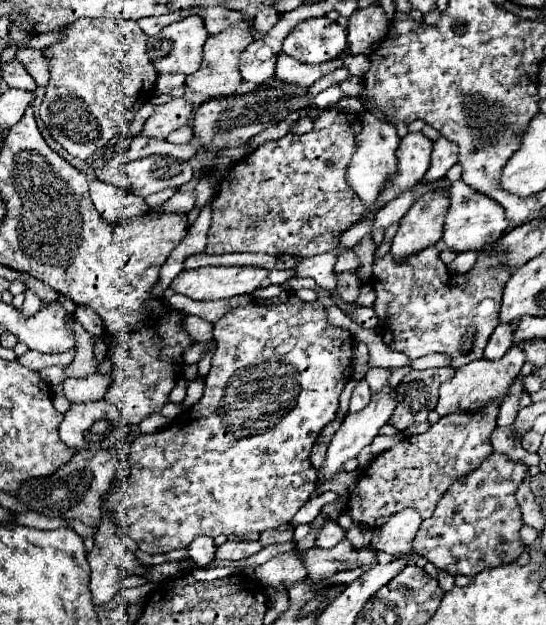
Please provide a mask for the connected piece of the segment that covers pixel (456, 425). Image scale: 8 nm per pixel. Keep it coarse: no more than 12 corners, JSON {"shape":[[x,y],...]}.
{"shape":[[498,406],[442,416],[376,456],[348,500],[378,528],[430,518],[492,454]]}

